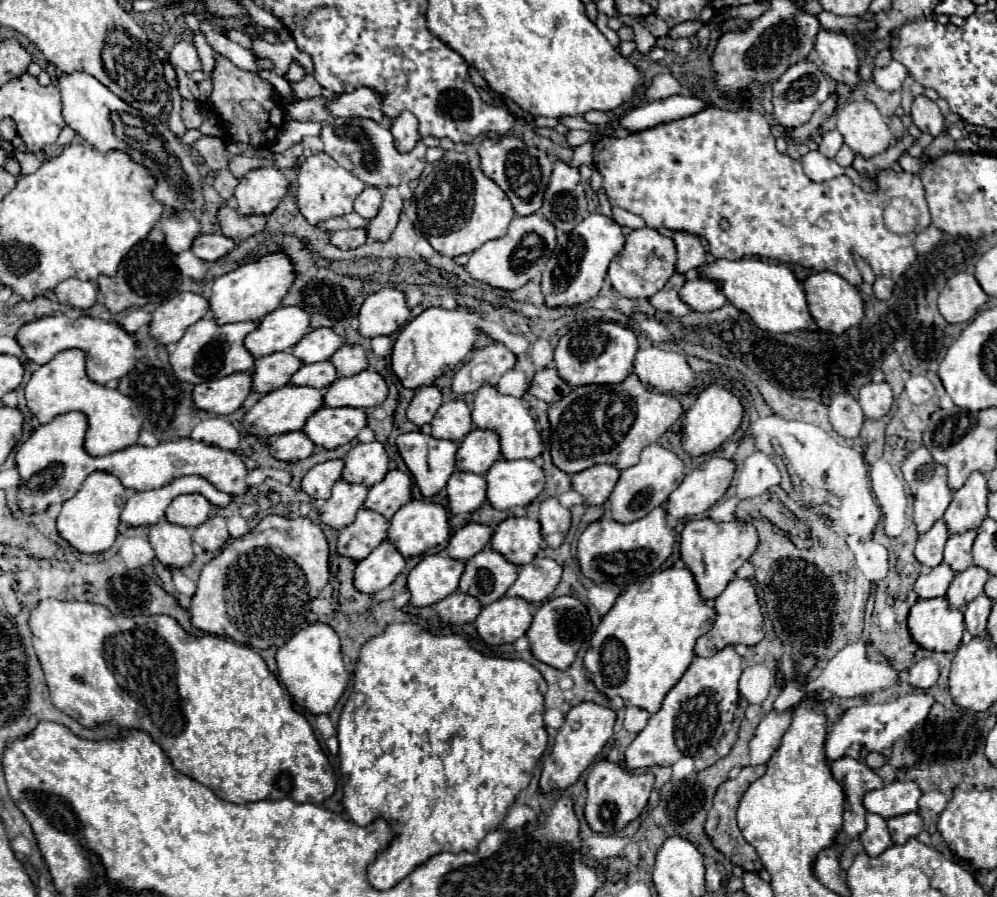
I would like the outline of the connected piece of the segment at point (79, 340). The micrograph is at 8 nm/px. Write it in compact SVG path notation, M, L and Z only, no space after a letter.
M54 314L46 318L38 318L30 324L24 324L16 332L16 340L26 356L28 362L34 364L46 364L52 360L62 350L78 348L86 354L86 368L88 368L88 378L96 384L106 384L110 380L118 380L126 376L134 364L136 364L136 340L132 334L124 332L118 324L114 322L104 322L100 318L90 318L90 316L80 316L76 320L64 316L64 314Z

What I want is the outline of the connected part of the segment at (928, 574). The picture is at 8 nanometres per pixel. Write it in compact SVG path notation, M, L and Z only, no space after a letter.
M940 564L936 568L924 570L918 576L918 580L914 582L914 592L918 594L920 600L940 598L946 594L952 578L954 578L954 570L950 570L950 566L946 566L946 564Z

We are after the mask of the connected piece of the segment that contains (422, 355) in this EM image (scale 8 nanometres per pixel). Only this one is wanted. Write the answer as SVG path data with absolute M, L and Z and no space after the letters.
M428 308L412 322L408 322L398 334L390 358L392 370L398 376L400 384L404 388L416 390L420 386L430 386L438 376L454 370L474 348L474 342L482 336L482 332L476 326L478 320L480 314L470 312L466 308Z

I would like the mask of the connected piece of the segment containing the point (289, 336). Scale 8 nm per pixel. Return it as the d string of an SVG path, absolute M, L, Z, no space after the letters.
M280 306L262 318L254 332L244 338L244 348L254 356L268 356L292 348L310 332L310 318L298 306Z

